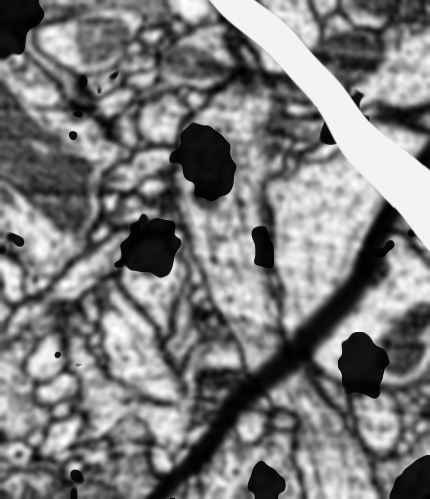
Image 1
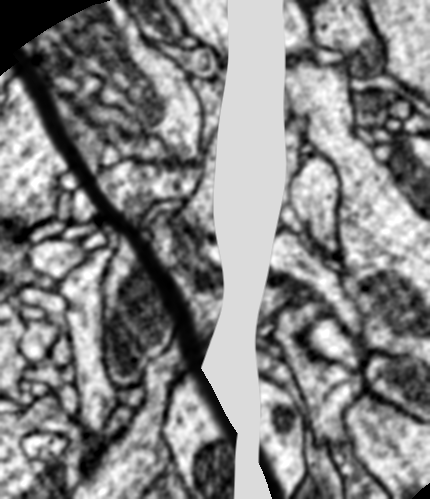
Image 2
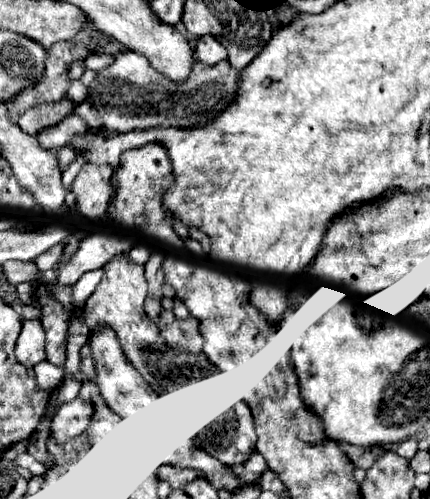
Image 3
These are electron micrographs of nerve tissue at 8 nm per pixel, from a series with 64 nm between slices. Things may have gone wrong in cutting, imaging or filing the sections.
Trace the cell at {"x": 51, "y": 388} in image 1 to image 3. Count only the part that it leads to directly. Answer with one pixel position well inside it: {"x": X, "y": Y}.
{"x": 50, "y": 377}

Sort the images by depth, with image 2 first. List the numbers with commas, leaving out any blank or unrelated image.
2, 3, 1

